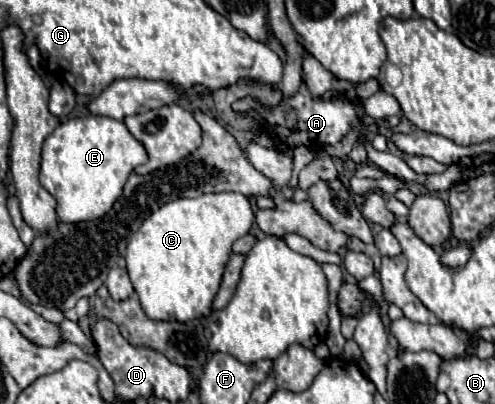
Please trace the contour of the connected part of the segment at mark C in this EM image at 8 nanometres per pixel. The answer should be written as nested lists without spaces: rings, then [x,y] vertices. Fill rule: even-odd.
[[[233,192],[203,194],[199,198],[177,198],[173,202],[163,204],[157,212],[153,212],[131,236],[125,252],[127,272],[145,314],[151,320],[175,320],[175,322],[191,322],[193,318],[209,316],[211,302],[217,294],[223,276],[223,268],[229,256],[233,254],[231,246],[235,240],[249,234],[253,222],[255,216],[249,200],[243,194]]]

